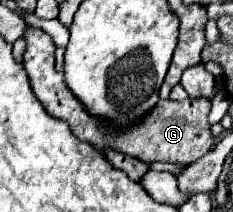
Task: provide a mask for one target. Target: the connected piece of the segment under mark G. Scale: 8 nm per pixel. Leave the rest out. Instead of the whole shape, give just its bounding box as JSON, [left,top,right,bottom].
[23,27,213,165]

